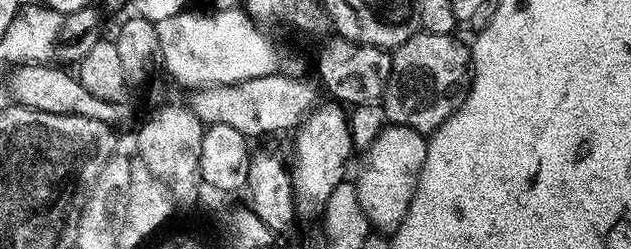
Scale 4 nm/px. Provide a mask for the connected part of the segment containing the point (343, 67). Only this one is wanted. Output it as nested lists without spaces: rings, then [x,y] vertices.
[[[333,37],[329,45],[322,51],[321,60],[317,63],[317,75],[321,83],[329,87],[330,100],[352,109],[368,103],[381,103],[391,81],[393,55],[388,51],[352,43],[349,39]]]

